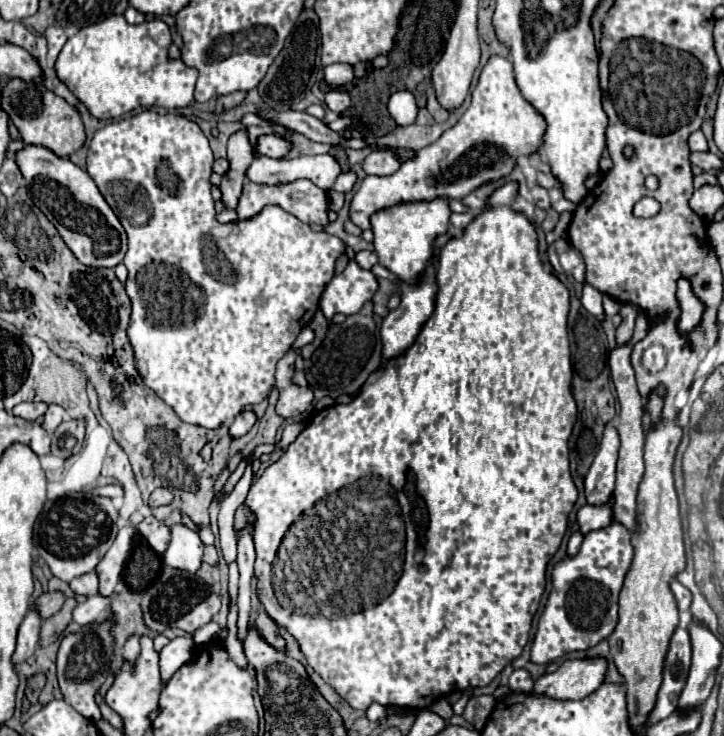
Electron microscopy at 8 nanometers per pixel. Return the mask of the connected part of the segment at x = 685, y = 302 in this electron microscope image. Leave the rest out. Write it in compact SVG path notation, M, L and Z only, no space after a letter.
M678 280L678 300L680 300L680 308L682 308L682 316L678 322L678 328L688 334L694 326L698 326L698 322L702 320L702 302L698 302L698 298L694 296L690 282L688 280Z

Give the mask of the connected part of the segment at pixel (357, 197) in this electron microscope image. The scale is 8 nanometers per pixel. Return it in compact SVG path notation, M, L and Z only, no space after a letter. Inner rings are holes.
M490 56L472 92L470 108L456 126L448 128L436 142L414 150L414 156L408 158L396 174L366 176L352 198L350 220L358 228L368 230L374 212L396 204L430 202L434 198L460 200L480 184L510 174L520 154L530 156L538 144L542 144L544 128L542 116L522 98L516 86L512 62L502 56Z

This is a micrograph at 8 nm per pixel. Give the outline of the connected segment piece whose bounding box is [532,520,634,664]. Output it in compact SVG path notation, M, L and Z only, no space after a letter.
M612 520L610 526L588 532L576 556L566 554L554 564L552 590L538 620L536 642L532 642L532 662L548 664L568 652L594 648L614 632L618 622L618 594L632 556L630 530Z

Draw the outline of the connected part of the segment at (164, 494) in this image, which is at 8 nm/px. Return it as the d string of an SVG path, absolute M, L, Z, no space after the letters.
M156 488L156 490L150 494L148 504L150 504L150 508L156 508L156 506L162 506L162 504L170 504L172 498L174 498L174 496L170 494L170 490L166 490L166 488Z

